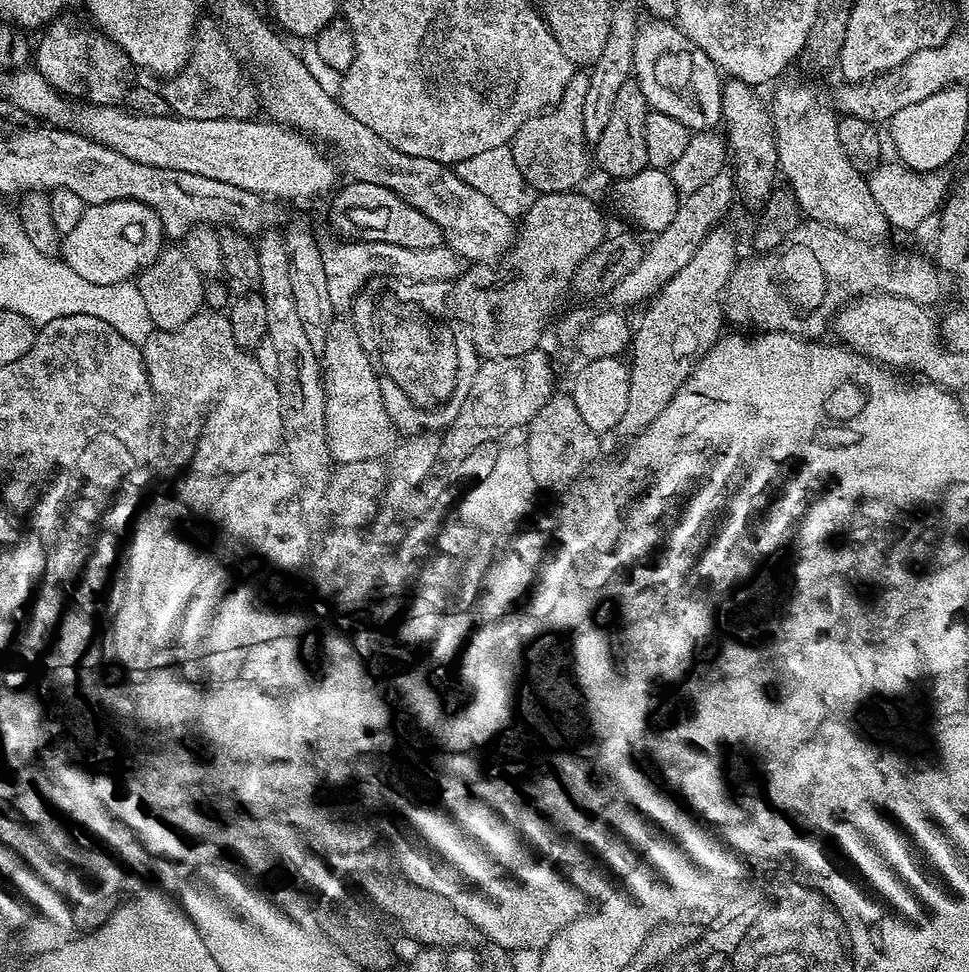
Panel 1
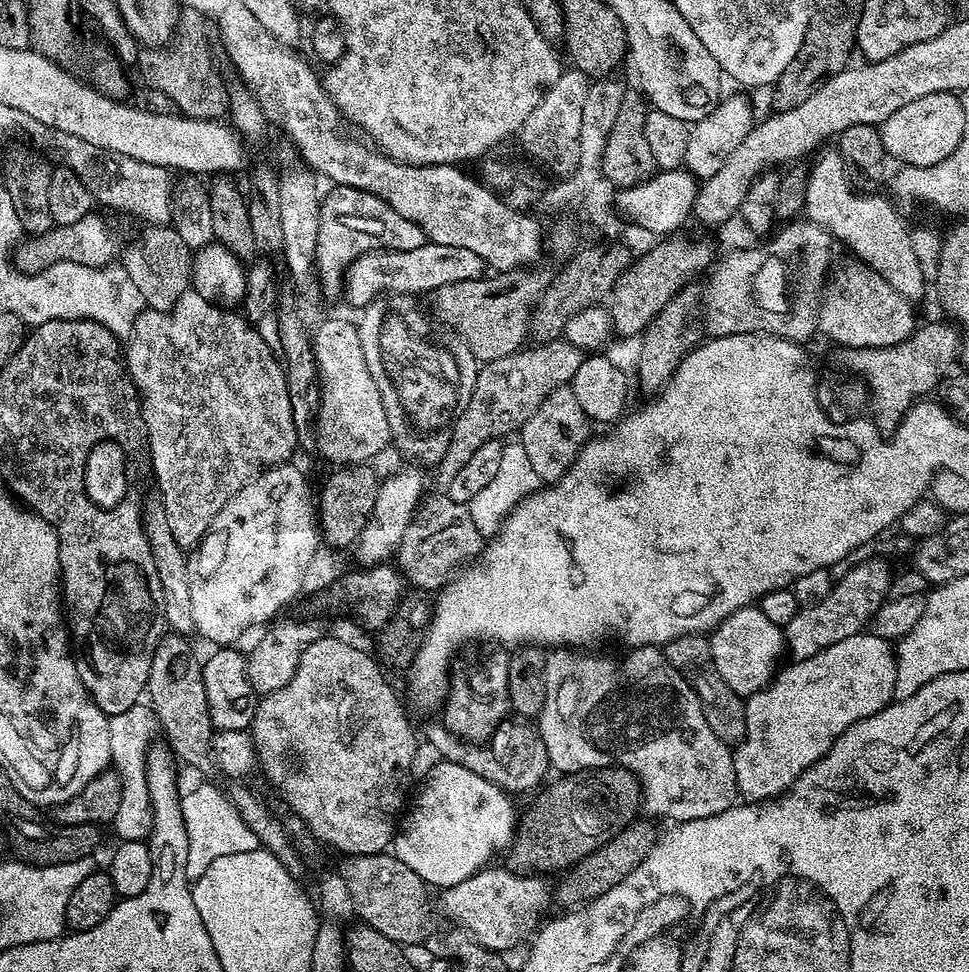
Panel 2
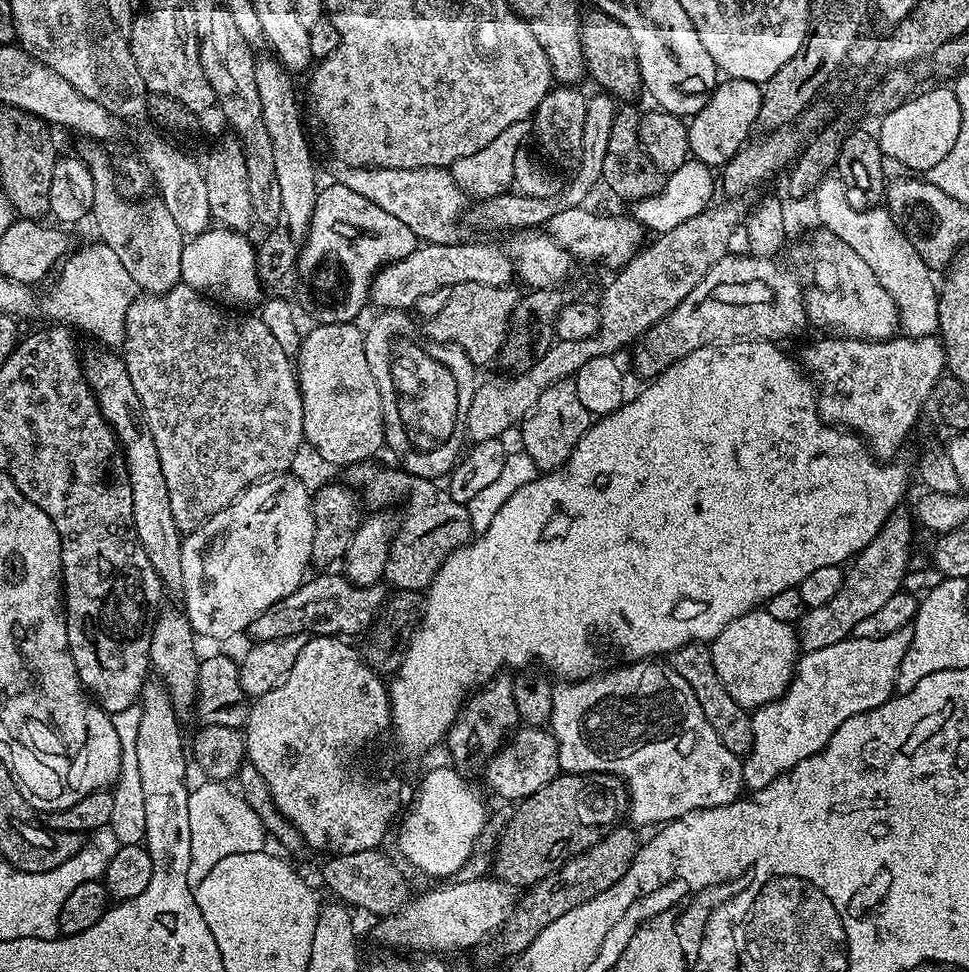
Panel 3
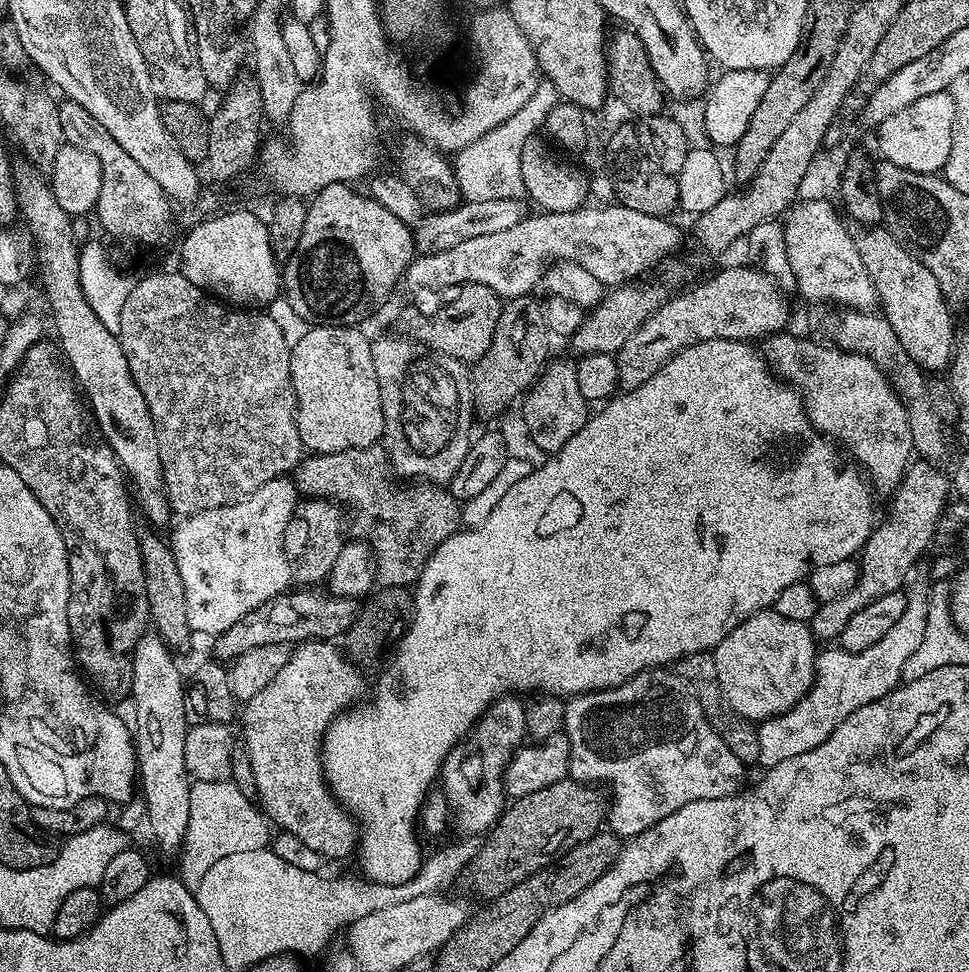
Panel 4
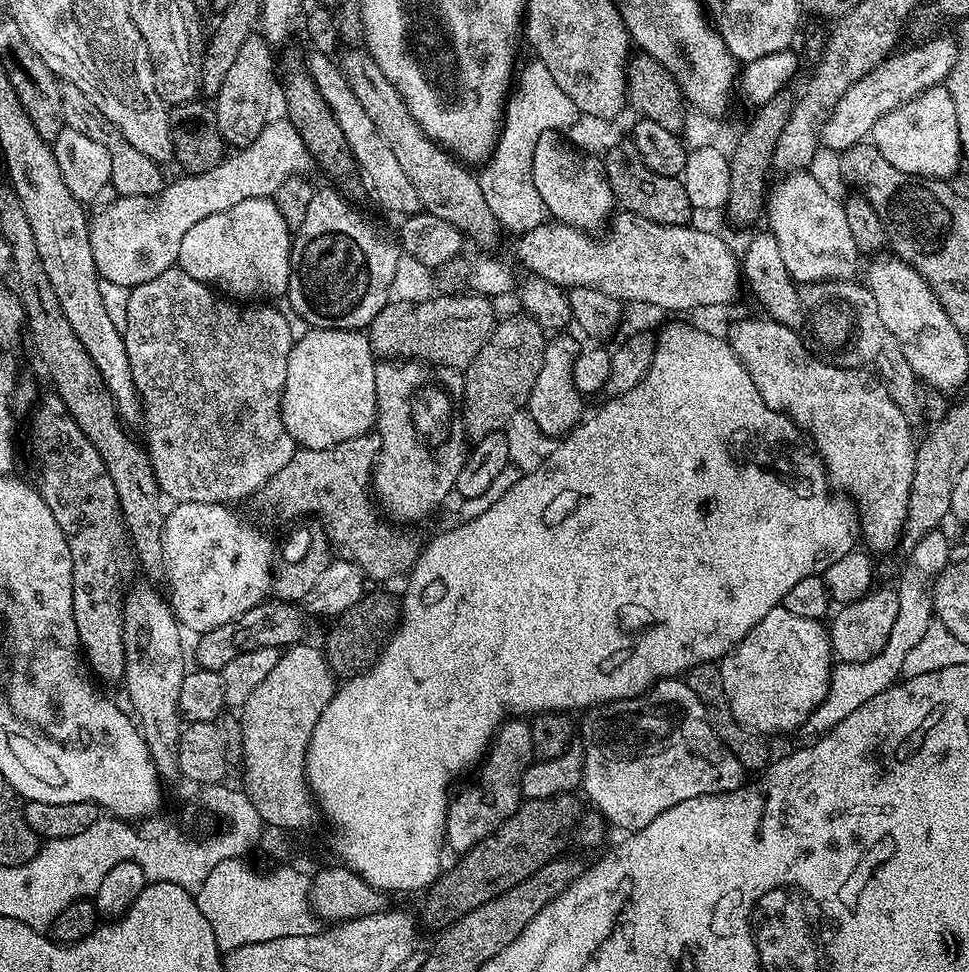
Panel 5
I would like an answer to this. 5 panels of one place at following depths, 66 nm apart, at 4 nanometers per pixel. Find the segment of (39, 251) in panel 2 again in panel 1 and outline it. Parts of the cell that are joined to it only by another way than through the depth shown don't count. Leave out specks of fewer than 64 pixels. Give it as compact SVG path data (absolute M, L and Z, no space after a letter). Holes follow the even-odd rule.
M115 200L85 207L78 226L63 233L60 256L74 274L89 282L123 284L160 255L165 240L164 228L153 208L137 200Z

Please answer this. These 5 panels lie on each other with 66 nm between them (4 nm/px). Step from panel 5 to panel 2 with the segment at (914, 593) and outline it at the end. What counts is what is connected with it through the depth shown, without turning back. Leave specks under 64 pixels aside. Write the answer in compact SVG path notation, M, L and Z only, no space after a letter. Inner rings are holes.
M861 634L846 638L842 642L834 642L834 646L826 646L826 650L822 650L822 654L814 654L814 658L806 658L805 660L797 660L789 663L789 668L781 667L772 683L761 692L756 692L753 696L747 697L744 705L746 734L743 740L735 745L732 754L737 793L748 802L763 802L765 800L772 800L775 796L780 796L807 768L814 766L814 762L818 762L822 759L830 750L830 746L833 742L835 742L847 728L854 726L854 722L858 722L862 718L870 718L870 714L878 714L878 710L882 710L887 704L891 704L894 697L897 695L896 675L898 675L898 669L896 667L896 659L897 653L894 651L893 645L889 643L889 641L883 640L881 636Z

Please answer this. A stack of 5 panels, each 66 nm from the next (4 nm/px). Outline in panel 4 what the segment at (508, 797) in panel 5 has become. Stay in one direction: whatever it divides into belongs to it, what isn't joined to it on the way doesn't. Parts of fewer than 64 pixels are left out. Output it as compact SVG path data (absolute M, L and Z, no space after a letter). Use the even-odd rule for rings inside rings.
M519 695L500 696L486 709L477 720L472 731L466 739L453 746L450 754L444 759L440 767L439 783L444 783L442 794L448 802L451 819L456 820L456 828L468 838L476 838L487 833L492 825L500 819L506 807L506 793L504 791L504 772L508 763L514 758L516 751L522 747L526 740L526 714L524 713L525 701Z

